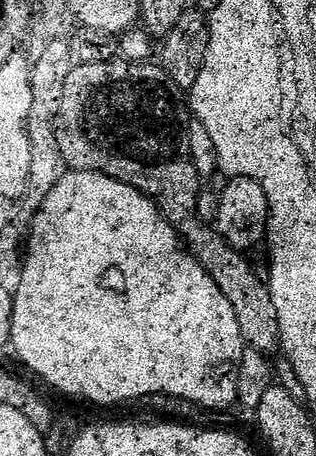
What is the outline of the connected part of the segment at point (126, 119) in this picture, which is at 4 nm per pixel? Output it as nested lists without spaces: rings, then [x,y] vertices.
[[[114,58],[99,63],[74,63],[72,65],[72,72],[64,83],[63,98],[59,105],[59,111],[53,120],[53,128],[55,132],[55,139],[59,144],[59,153],[65,160],[66,169],[75,172],[98,172],[99,174],[107,174],[111,178],[115,178],[119,182],[123,182],[127,186],[139,189],[157,209],[161,212],[161,216],[168,222],[169,225],[177,232],[177,235],[184,242],[186,251],[192,253],[200,265],[203,266],[205,273],[209,275],[217,286],[227,302],[231,304],[231,308],[235,313],[236,322],[239,324],[239,332],[242,341],[250,348],[258,349],[259,351],[269,354],[278,347],[280,341],[280,332],[278,330],[278,315],[275,311],[275,304],[271,300],[270,292],[266,281],[257,276],[256,272],[249,266],[246,256],[240,249],[231,247],[222,235],[206,221],[202,220],[196,211],[196,198],[201,189],[201,177],[195,170],[189,151],[183,139],[182,125],[177,125],[177,110],[175,104],[169,93],[174,93],[174,84],[168,76],[162,71],[161,67],[153,62],[146,62],[143,64],[129,64],[126,60]]]

